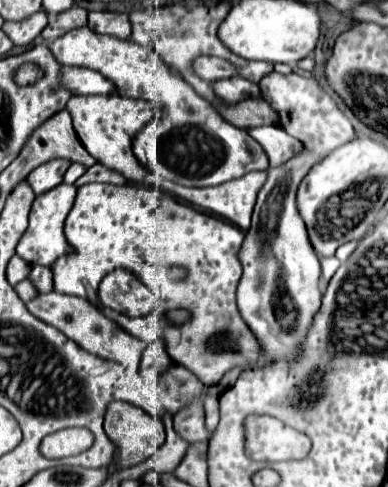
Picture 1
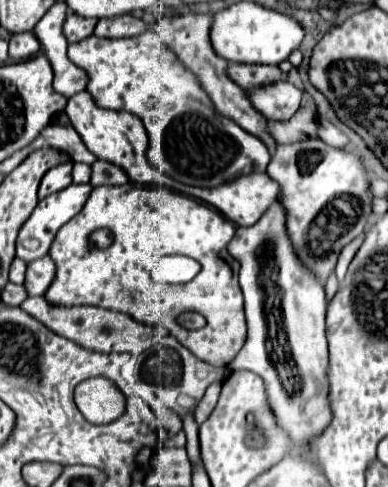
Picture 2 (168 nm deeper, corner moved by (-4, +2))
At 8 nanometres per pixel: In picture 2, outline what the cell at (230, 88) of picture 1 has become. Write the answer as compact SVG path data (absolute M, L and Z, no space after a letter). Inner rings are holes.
M275 81L269 85L247 89L247 97L263 117L289 119L301 105L301 91L289 81Z

